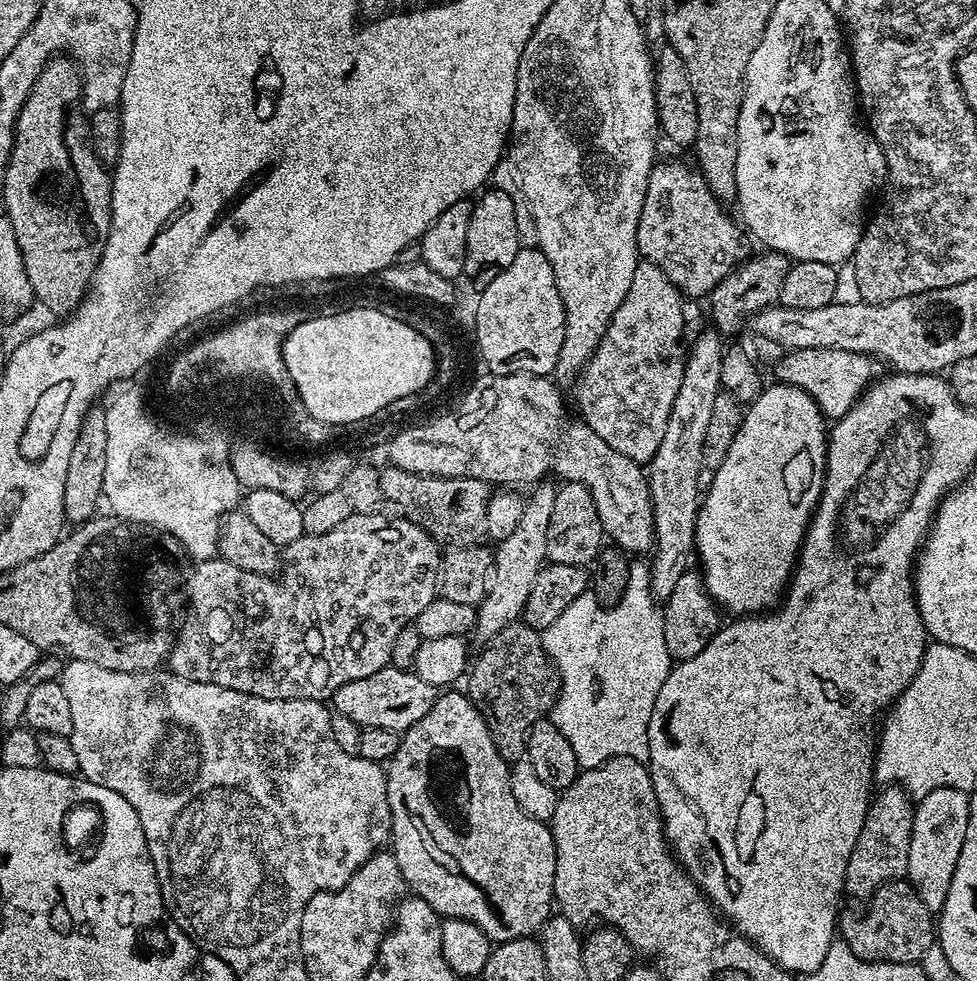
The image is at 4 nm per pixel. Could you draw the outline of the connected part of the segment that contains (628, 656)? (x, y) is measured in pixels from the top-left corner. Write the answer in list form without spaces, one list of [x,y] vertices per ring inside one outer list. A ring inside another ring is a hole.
[[[643,559],[631,561],[628,585],[618,603],[605,606],[595,591],[589,590],[574,598],[574,602],[562,610],[558,622],[542,632],[548,659],[558,673],[558,695],[550,709],[550,718],[558,730],[570,738],[570,746],[574,746],[581,769],[597,768],[611,756],[632,750],[635,744],[645,743],[658,690],[662,690],[662,682],[670,671],[670,657],[664,637],[664,614],[652,595],[649,565],[640,560]]]

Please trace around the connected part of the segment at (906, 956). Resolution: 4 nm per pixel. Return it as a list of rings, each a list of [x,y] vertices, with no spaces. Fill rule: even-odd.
[[[907,879],[889,880],[879,888],[867,901],[865,912],[848,912],[845,911],[838,920],[838,932],[842,937],[843,943],[854,950],[856,956],[865,958],[887,958],[901,963],[916,962],[923,957],[929,948],[933,947],[934,937],[937,935],[938,928],[934,923],[934,914],[922,902],[918,890]]]

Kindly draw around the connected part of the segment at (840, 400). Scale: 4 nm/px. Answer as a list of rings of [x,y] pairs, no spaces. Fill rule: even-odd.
[[[816,348],[789,351],[774,370],[784,382],[799,382],[807,386],[822,405],[823,411],[834,418],[844,416],[852,405],[868,391],[877,379],[877,361],[866,352],[851,352],[844,348]],[[809,384],[809,385],[808,385]]]

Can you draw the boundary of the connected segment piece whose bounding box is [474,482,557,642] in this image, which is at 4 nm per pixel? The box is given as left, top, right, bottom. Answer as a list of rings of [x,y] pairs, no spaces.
[[[540,482],[532,490],[532,497],[530,495],[527,497],[524,506],[522,522],[518,522],[514,534],[499,541],[495,549],[496,569],[492,585],[486,598],[481,600],[476,608],[474,632],[475,635],[480,635],[481,641],[484,642],[491,640],[492,636],[498,634],[498,630],[502,630],[507,624],[517,623],[523,617],[526,600],[530,598],[540,571],[548,560],[548,531],[554,514],[557,489],[548,485],[548,482]]]

